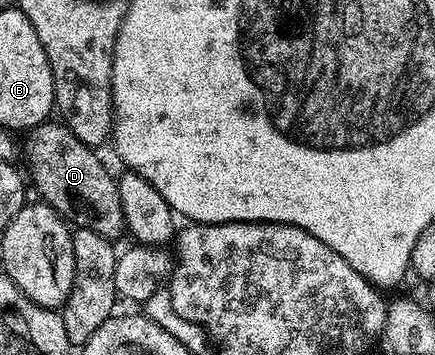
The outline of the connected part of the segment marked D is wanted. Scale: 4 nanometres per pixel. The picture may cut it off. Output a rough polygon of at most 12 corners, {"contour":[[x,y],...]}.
{"contour":[[63,122],[22,139],[41,200],[73,228],[125,234],[118,182]]}

